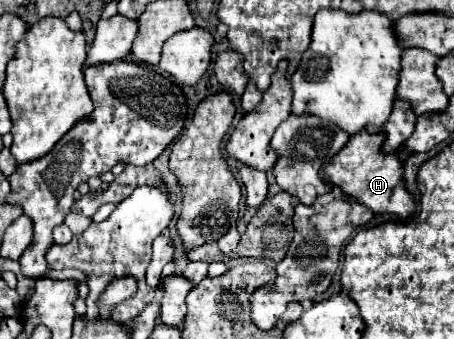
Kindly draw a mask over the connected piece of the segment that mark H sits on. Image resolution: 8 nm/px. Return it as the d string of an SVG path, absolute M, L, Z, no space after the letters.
M365 129L350 137L346 145L325 167L325 179L341 187L343 193L357 199L361 205L369 207L375 213L395 213L407 219L415 213L415 199L405 189L403 161L399 160L398 152L384 154L380 150L384 139L383 132L370 134Z

